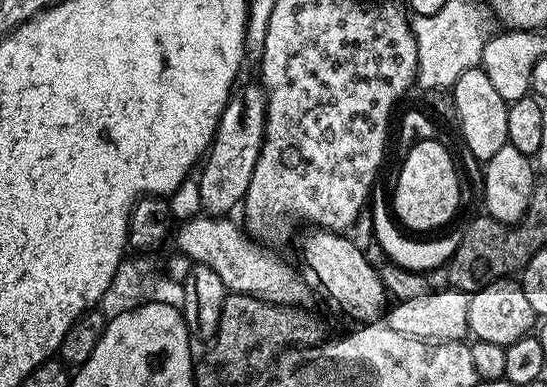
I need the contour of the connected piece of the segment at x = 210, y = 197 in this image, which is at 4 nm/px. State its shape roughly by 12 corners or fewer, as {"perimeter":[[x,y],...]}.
{"perimeter":[[265,91],[225,105],[197,176],[202,213],[226,217],[262,150]]}

